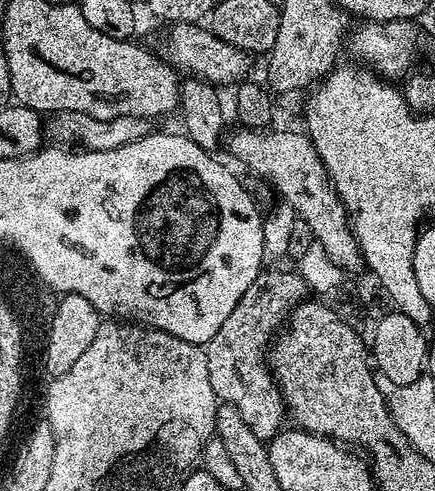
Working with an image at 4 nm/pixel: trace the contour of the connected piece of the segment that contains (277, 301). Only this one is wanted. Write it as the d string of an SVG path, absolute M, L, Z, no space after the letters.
M266 268L255 283L243 291L243 299L235 303L235 311L227 315L223 327L219 327L219 331L215 331L212 339L203 346L207 375L211 375L211 387L218 402L235 407L235 411L243 415L243 423L247 423L247 427L251 427L253 434L263 442L281 432L287 417L281 390L267 364L267 346L293 306L301 304L306 297L305 281L300 272Z

